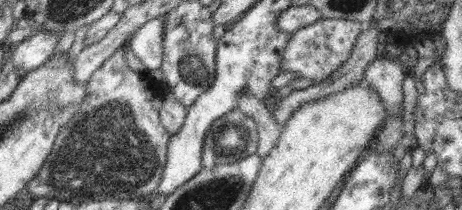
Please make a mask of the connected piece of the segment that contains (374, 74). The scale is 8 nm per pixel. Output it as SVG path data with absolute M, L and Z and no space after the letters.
M381 56L381 59L373 58L367 68L363 70L363 80L377 92L385 106L386 116L403 113L401 102L403 102L403 92L401 83L405 78L405 68L402 62L395 57Z

